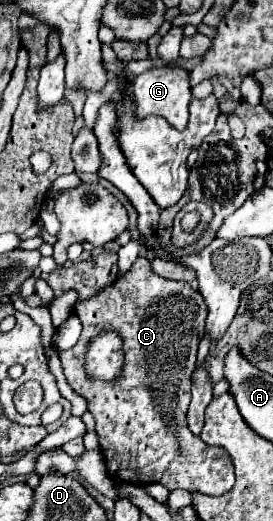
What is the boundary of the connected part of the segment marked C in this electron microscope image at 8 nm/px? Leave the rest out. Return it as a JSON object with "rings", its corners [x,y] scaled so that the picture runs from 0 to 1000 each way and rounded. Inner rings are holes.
{"rings":[[[513,493],[418,543],[330,574],[286,578],[271,597],[300,616],[300,643],[264,670],[212,681],[249,737],[311,764],[322,789],[352,804],[352,831],[403,916],[491,931],[571,923],[608,939],[733,942],[755,950],[835,946],[857,931],[842,873],[799,854],[747,850],[681,816],[696,720],[762,605],[740,566],[681,539],[630,539],[557,524],[549,501]],[[388,631],[418,631],[454,647],[462,708],[447,731],[337,731],[308,708],[315,655]]]}

